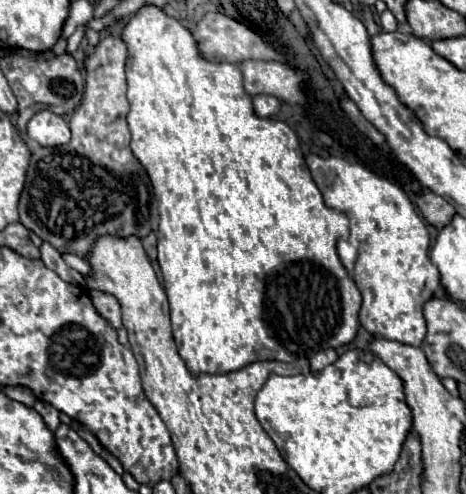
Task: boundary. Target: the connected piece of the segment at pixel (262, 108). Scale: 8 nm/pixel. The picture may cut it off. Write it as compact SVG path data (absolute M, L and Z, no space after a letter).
M256 95L252 97L254 101L254 111L258 117L272 117L280 109L280 101L270 95Z

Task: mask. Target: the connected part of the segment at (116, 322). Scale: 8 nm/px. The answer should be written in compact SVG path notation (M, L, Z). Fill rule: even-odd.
M90 291L90 297L92 297L92 303L94 303L96 311L110 323L110 327L120 329L122 321L120 321L120 305L118 305L118 301L114 297L102 293L102 291Z

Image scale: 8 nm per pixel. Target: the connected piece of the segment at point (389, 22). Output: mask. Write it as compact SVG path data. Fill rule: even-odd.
M388 9L380 15L380 25L384 32L394 32L398 29L398 21L394 19L394 15Z

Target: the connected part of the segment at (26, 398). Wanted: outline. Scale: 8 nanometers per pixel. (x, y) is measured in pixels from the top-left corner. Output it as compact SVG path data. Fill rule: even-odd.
M8 385L8 387L4 387L4 393L6 393L10 399L20 401L20 403L24 403L24 405L28 405L28 407L32 407L34 401L36 401L34 393L32 393L30 389L26 389L26 387L20 387L20 385L16 385L16 387Z

